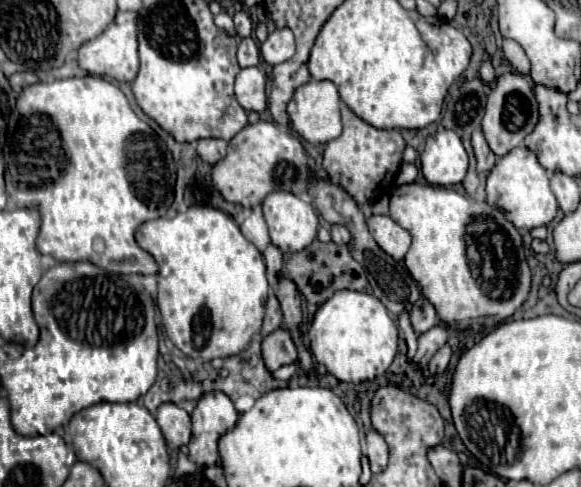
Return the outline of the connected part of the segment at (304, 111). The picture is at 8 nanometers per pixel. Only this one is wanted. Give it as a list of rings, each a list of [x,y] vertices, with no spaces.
[[[310,80],[308,84],[302,84],[296,88],[292,100],[288,102],[288,118],[292,130],[308,140],[310,144],[320,144],[320,142],[330,142],[342,132],[342,122],[340,122],[340,98],[338,90],[332,82],[328,80]]]

